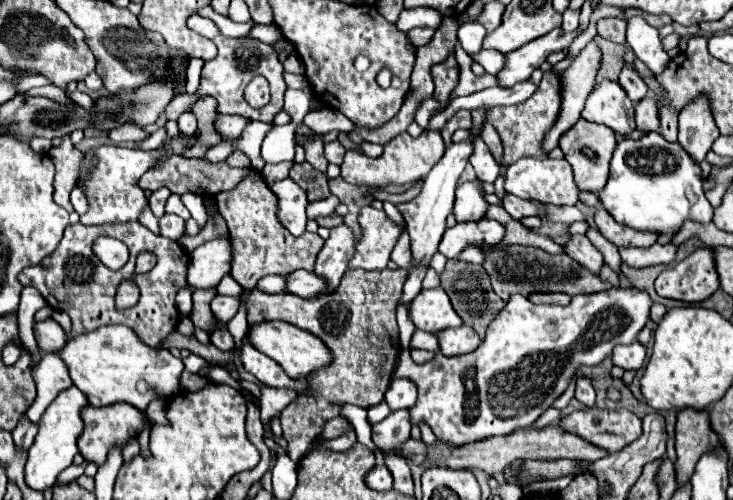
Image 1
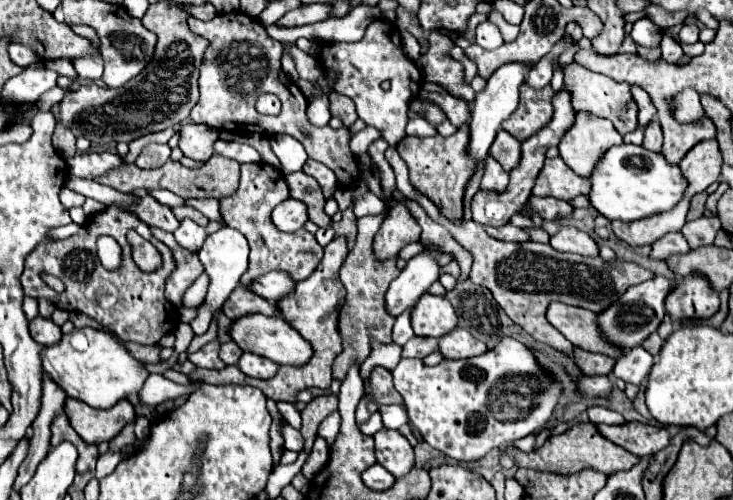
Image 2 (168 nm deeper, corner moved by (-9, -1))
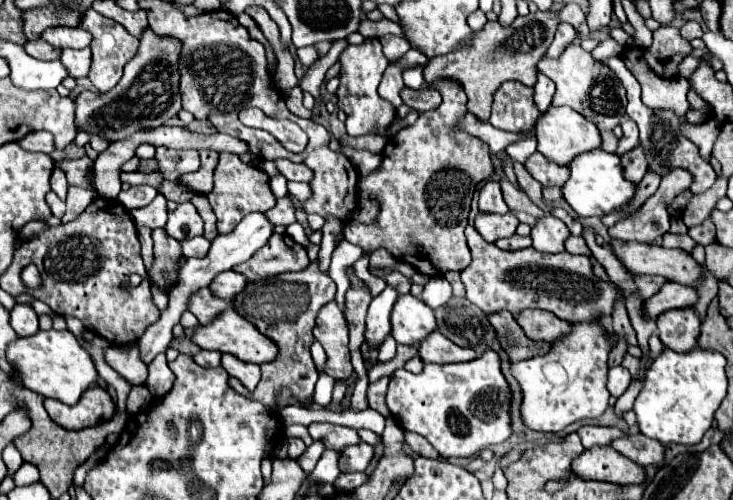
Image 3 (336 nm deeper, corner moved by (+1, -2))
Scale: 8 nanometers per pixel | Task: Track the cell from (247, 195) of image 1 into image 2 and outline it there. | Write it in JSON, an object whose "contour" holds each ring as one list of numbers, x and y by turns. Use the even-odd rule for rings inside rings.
{"contour":[[254,163,254,165,242,165,238,191,230,197,220,199,222,217,226,225,238,229,250,243,250,265,240,279,244,287,248,287,250,281,278,269,288,271,294,277,294,281,302,281,310,277,310,273,314,273,314,269,322,261,324,247,316,241,312,233,308,233,306,229,300,229,298,233,282,233,272,223,270,217,272,209,288,197,290,195,288,195,288,185,284,181,284,175,266,163]]}

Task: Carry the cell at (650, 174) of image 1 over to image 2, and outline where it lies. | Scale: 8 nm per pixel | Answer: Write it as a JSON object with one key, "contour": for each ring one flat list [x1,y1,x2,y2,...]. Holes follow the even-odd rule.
{"contour":[[618,145,604,153,596,171,590,177,592,191,590,203,606,219,638,221,652,217,654,213,666,213,684,197,688,181,678,165,670,165,662,153,644,149,642,145]]}

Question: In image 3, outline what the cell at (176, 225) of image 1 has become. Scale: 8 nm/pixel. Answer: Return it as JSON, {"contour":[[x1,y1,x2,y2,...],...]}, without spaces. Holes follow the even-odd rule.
{"contour":[[196,236,196,238,188,238,182,242,182,252,186,258,204,258,208,254,210,242,204,236]]}

